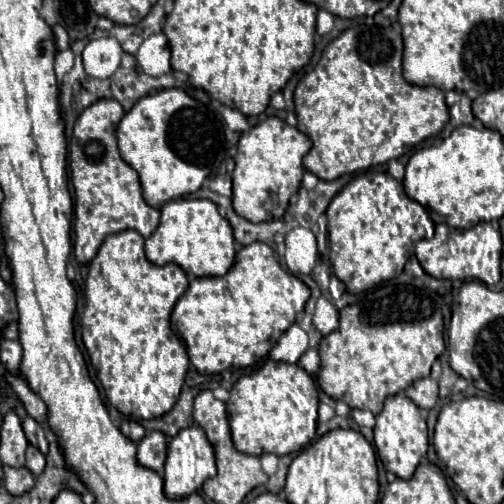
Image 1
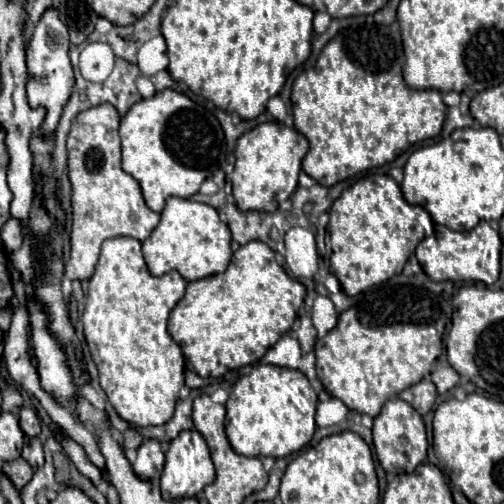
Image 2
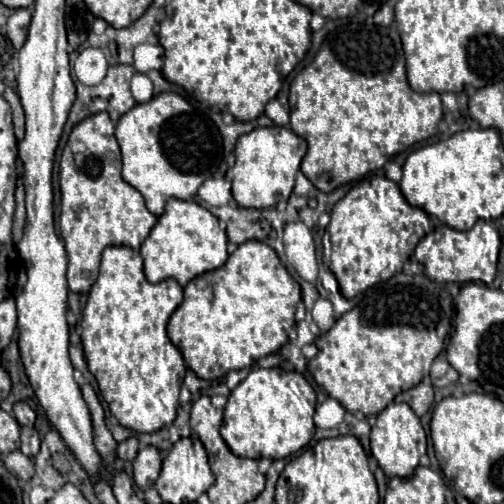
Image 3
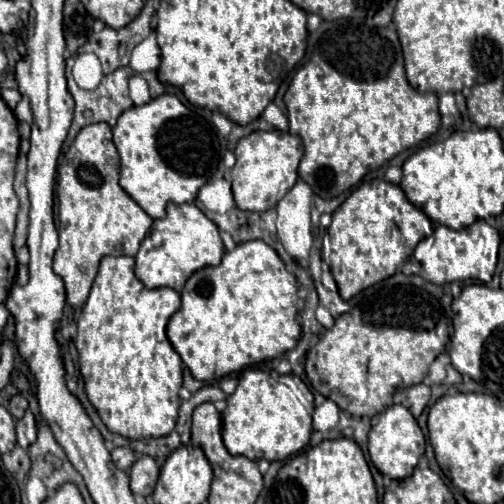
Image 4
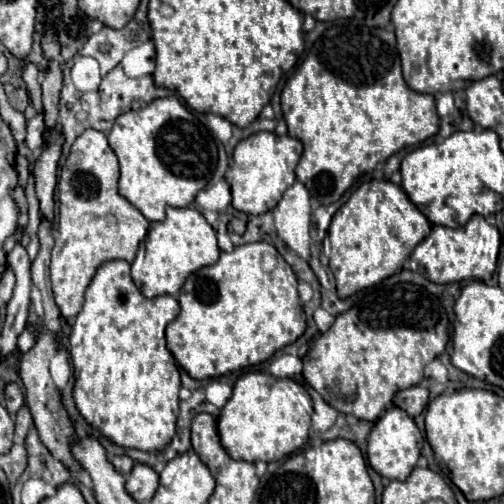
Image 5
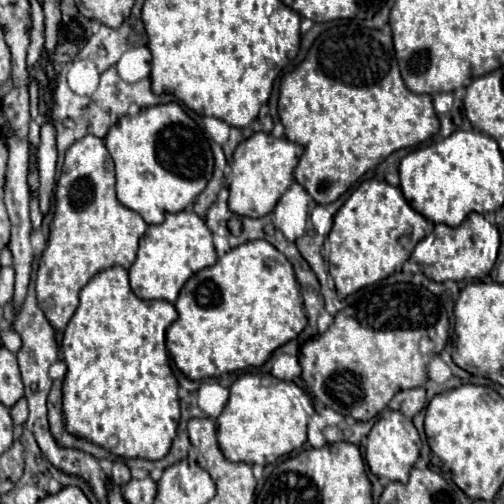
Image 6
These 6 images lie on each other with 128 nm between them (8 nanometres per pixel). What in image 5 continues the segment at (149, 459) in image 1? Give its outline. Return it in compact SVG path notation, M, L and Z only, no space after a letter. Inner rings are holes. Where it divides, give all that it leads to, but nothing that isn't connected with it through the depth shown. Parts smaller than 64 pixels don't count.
M134 464L126 480L126 490L136 502L146 502L158 490L158 474L148 464Z

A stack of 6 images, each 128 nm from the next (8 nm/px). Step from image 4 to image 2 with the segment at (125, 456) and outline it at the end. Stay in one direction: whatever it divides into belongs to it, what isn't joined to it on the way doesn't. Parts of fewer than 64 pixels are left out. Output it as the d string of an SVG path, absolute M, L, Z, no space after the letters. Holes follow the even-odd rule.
M128 428L124 432L124 448L138 448L142 444L142 436L136 428Z

